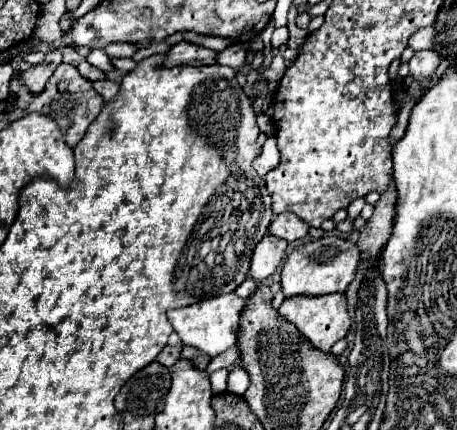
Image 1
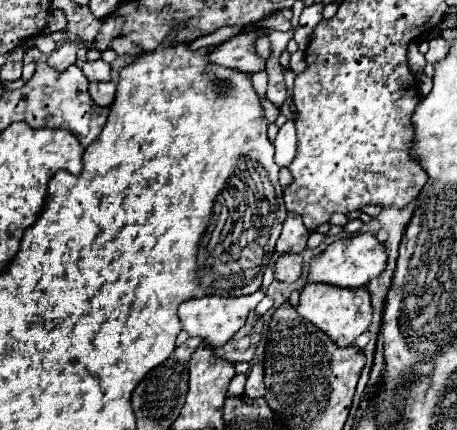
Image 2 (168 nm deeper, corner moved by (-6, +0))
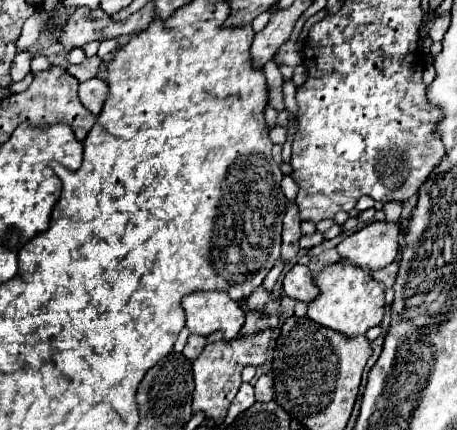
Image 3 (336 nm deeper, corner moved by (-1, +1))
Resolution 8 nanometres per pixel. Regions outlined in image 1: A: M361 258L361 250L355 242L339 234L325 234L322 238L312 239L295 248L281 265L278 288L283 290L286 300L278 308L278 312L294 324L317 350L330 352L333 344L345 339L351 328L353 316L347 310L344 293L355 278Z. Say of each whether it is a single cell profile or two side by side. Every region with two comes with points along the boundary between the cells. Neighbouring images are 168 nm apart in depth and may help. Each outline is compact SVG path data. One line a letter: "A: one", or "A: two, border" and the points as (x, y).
A: two, border (343, 293), (337, 291), (316, 296), (302, 293), (286, 298)

